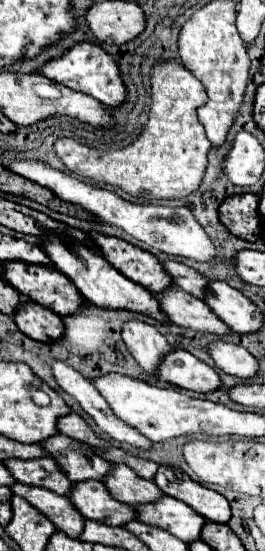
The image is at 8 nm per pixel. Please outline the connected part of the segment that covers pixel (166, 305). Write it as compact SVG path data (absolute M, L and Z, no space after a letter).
M169 285L161 293L153 293L153 297L157 299L161 313L165 313L165 317L175 325L215 335L229 333L229 327L223 321L219 321L215 313L209 311L203 299L197 299L177 289L175 285Z

